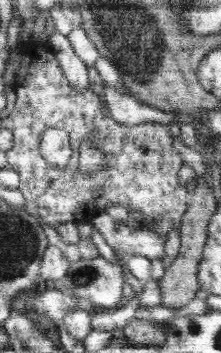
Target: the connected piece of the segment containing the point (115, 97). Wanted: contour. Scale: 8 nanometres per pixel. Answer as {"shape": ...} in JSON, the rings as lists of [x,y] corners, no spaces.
{"shape":[[[113,86],[104,87],[105,103],[108,106],[112,119],[122,126],[135,126],[145,121],[156,121],[160,124],[174,124],[177,119],[173,112],[160,111],[156,107],[137,100],[131,94],[122,94],[120,90]]]}

